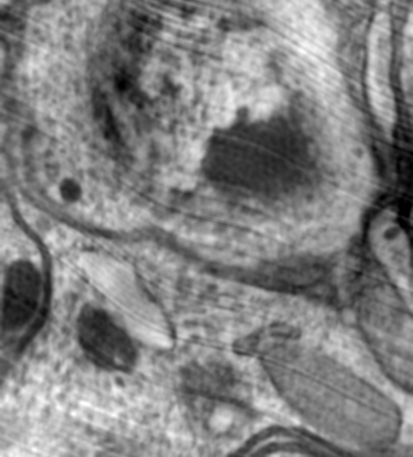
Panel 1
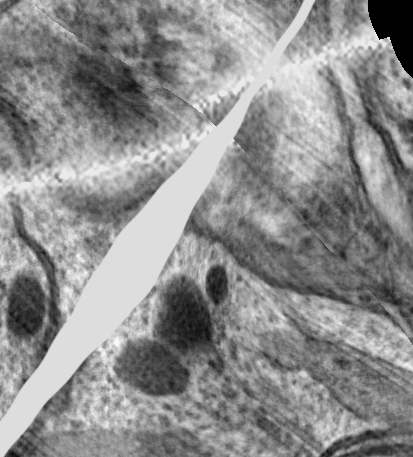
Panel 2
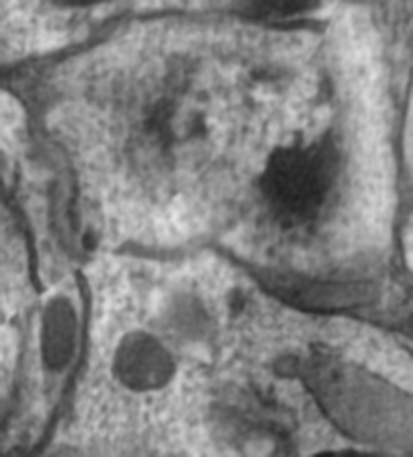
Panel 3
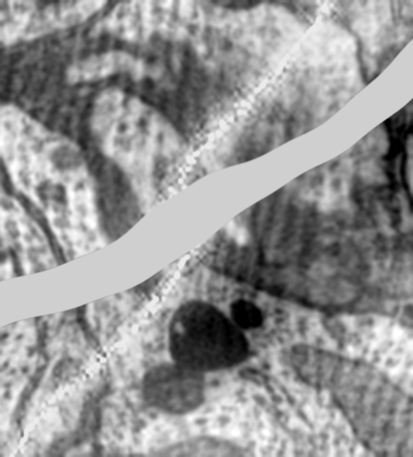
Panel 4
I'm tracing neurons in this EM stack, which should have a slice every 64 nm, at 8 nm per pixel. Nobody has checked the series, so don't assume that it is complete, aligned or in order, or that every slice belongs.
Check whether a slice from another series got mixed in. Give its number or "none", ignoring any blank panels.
none

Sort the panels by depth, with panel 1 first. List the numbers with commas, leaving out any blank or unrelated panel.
1, 3, 2, 4

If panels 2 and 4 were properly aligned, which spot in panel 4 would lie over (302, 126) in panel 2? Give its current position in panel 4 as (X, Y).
(361, 184)

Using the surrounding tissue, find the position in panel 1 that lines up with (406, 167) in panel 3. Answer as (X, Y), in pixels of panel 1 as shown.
(383, 164)

